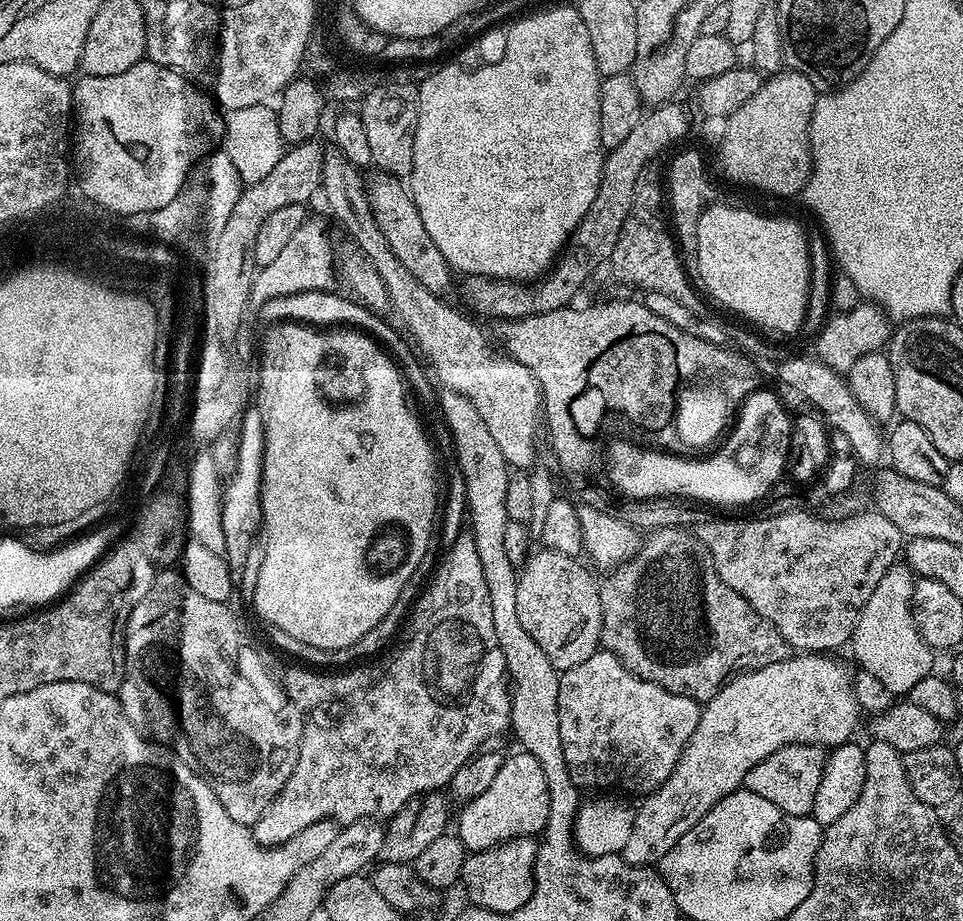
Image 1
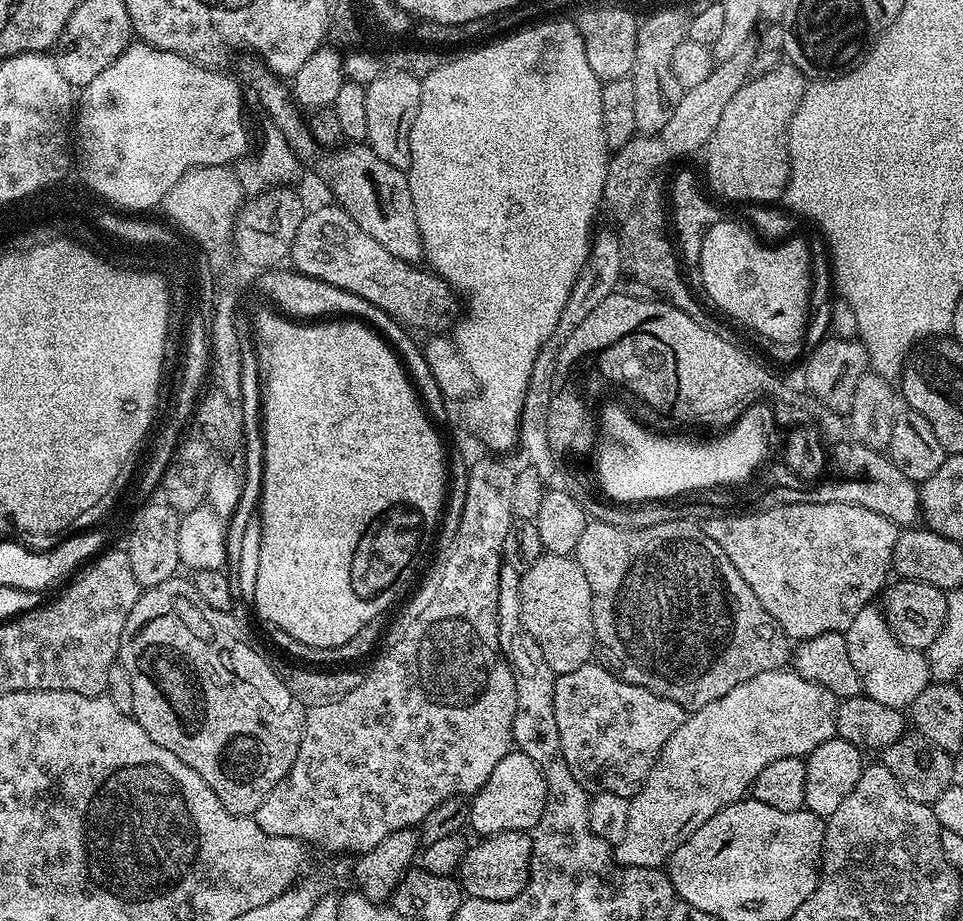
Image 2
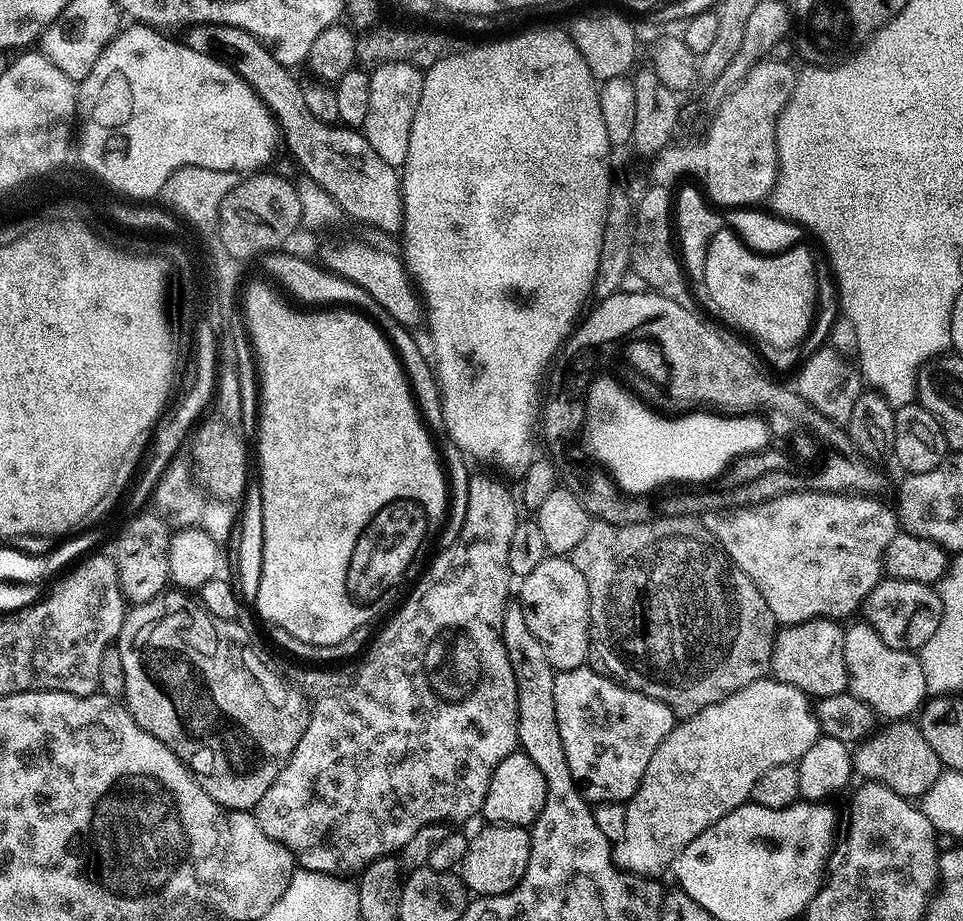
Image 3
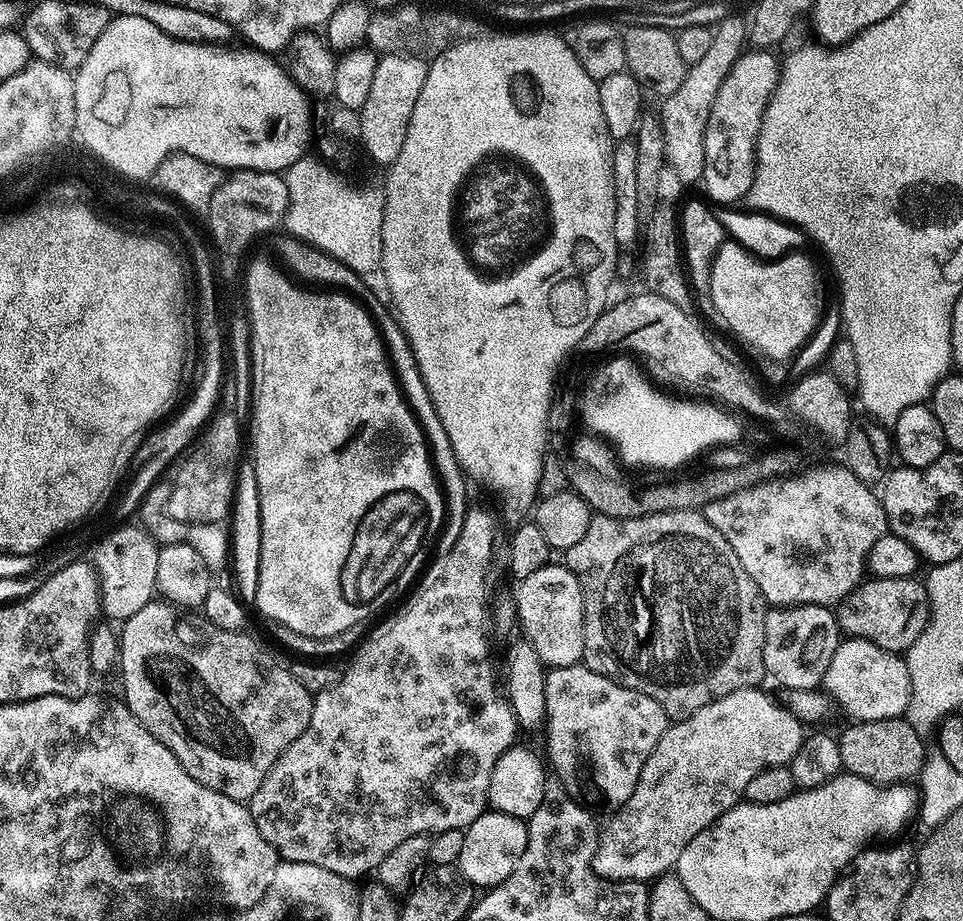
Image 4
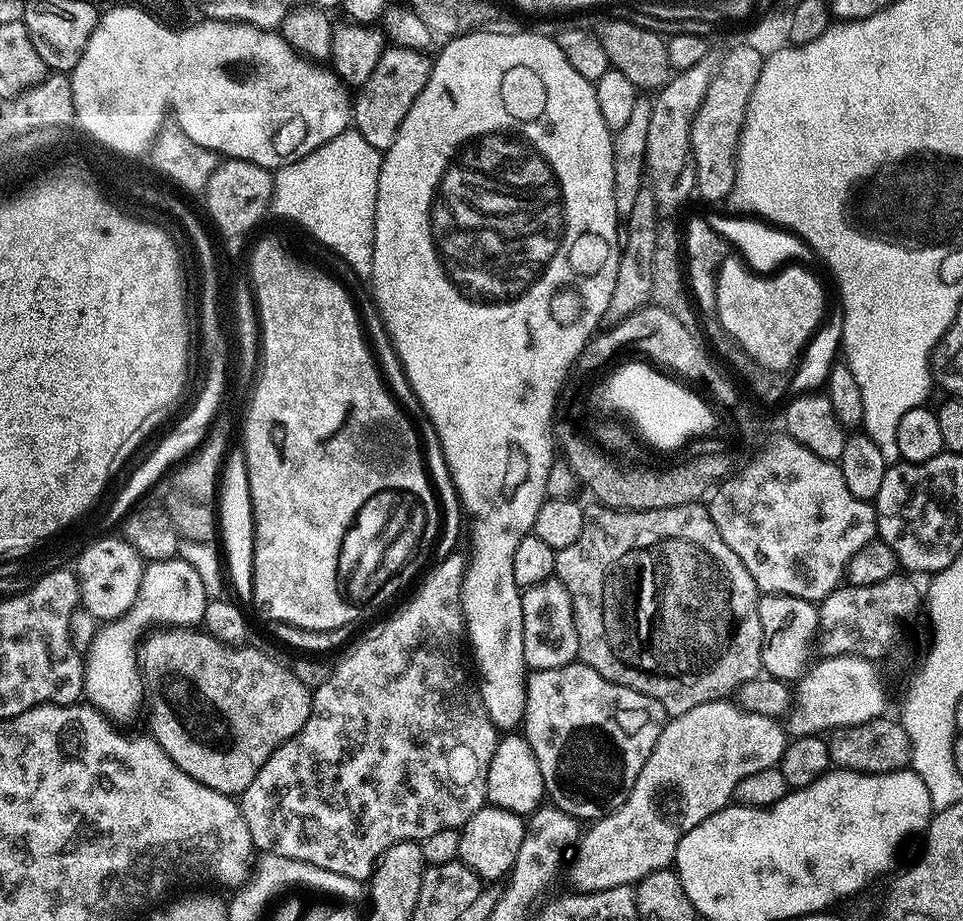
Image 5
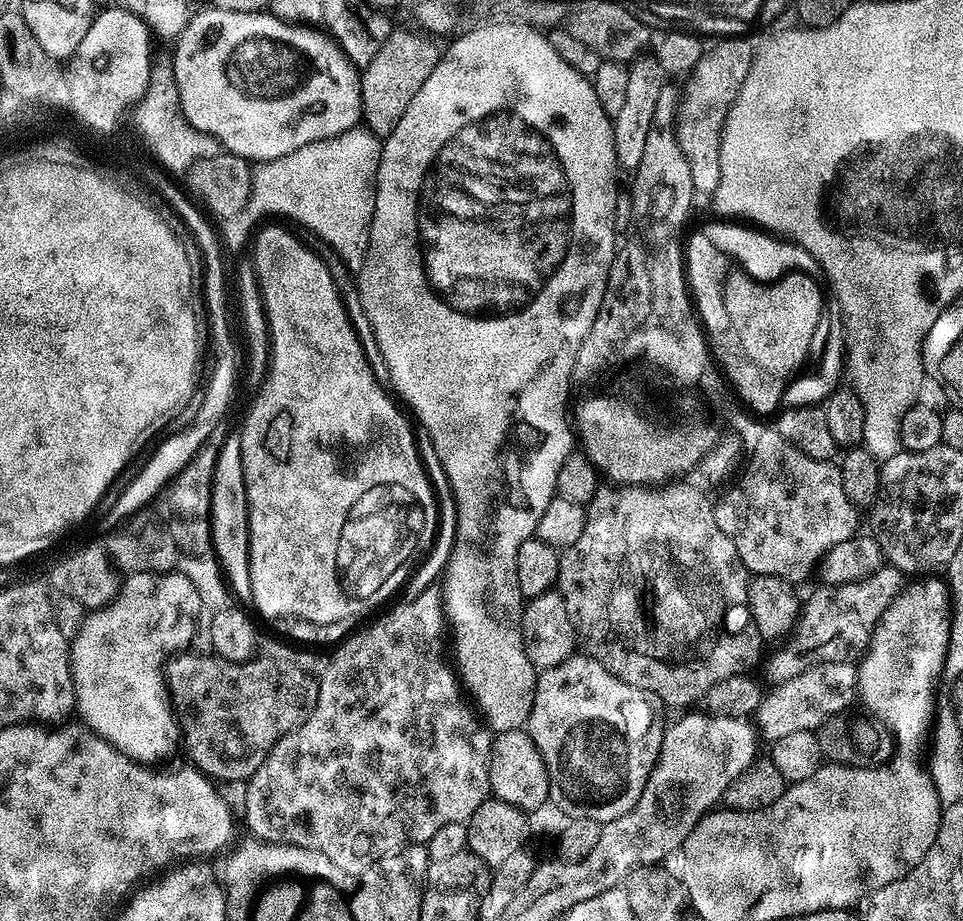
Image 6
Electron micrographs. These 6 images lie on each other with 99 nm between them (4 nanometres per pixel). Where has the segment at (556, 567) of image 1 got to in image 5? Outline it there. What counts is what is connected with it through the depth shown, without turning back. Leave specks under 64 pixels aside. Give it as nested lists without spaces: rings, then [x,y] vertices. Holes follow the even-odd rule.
[[[558,579],[543,580],[523,589],[522,598],[522,650],[524,663],[529,669],[541,672],[573,663],[579,657],[578,630],[574,610],[566,586]]]

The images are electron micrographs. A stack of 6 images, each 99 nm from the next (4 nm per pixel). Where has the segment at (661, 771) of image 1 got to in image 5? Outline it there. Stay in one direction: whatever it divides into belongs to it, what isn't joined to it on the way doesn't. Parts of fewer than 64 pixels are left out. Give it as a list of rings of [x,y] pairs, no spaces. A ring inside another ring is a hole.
[[[579,662],[558,666],[554,670],[533,671],[526,680],[526,710],[522,721],[522,735],[528,741],[530,750],[534,750],[534,758],[538,758],[538,770],[542,770],[542,782],[544,783],[547,799],[555,807],[560,808],[566,814],[570,814],[575,820],[581,822],[601,820],[601,818],[608,816],[614,810],[618,810],[622,806],[622,802],[626,802],[630,790],[634,790],[634,782],[638,782],[638,774],[642,774],[642,766],[646,766],[646,758],[650,758],[650,754],[662,734],[665,723],[666,713],[662,702],[658,702],[638,690],[630,690],[626,686],[618,686],[614,682],[602,678],[602,674],[598,674],[598,670]]]

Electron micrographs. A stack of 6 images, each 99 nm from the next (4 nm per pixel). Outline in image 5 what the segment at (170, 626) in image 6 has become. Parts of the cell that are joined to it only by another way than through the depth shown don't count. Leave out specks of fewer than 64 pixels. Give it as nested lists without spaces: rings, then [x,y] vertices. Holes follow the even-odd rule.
[[[183,558],[151,561],[145,567],[138,594],[130,608],[117,620],[107,621],[87,645],[84,660],[87,703],[116,722],[130,719],[139,708],[141,711],[146,693],[138,649],[146,633],[157,626],[199,625],[206,614],[209,599],[206,586],[202,586],[202,578],[198,578],[198,570],[194,570],[190,562]]]

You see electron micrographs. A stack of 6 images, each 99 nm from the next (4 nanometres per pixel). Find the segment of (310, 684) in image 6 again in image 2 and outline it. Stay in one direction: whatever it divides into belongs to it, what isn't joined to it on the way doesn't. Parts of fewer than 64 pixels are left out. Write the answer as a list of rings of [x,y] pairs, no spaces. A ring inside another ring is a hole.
[[[177,574],[166,582],[158,582],[158,586],[141,591],[138,602],[134,602],[134,610],[130,610],[130,618],[126,618],[126,626],[120,639],[120,655],[118,662],[130,674],[130,687],[134,690],[134,710],[130,713],[132,719],[162,746],[162,750],[170,750],[190,770],[194,770],[206,782],[206,786],[235,816],[252,816],[262,806],[266,794],[288,777],[288,772],[294,766],[294,758],[298,758],[298,746],[304,733],[305,705],[300,704],[290,694],[288,685],[284,683],[281,673],[275,672],[246,641],[240,637],[240,624],[232,617],[231,611],[214,610],[214,606],[206,606],[202,598],[198,598],[198,590],[194,590],[191,579]]]

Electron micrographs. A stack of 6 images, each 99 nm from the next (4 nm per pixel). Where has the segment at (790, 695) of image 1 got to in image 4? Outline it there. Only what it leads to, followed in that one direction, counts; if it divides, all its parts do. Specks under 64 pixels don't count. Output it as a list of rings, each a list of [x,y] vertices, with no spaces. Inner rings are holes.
[[[759,687],[743,688],[742,690],[734,690],[734,694],[726,694],[726,698],[718,698],[714,702],[710,702],[710,706],[702,706],[702,710],[698,710],[694,714],[690,714],[690,718],[685,720],[677,720],[668,727],[662,734],[662,738],[658,742],[658,746],[654,746],[654,750],[650,754],[650,758],[646,758],[646,766],[642,766],[642,774],[638,778],[638,782],[634,786],[634,794],[630,794],[630,798],[611,817],[612,820],[608,825],[603,825],[600,832],[600,840],[596,843],[596,853],[592,858],[592,869],[596,871],[596,875],[604,880],[643,880],[651,882],[658,876],[671,873],[676,867],[678,858],[682,854],[682,850],[686,850],[686,846],[698,834],[702,834],[702,830],[706,830],[713,824],[718,817],[741,803],[744,800],[744,791],[746,785],[750,783],[750,778],[754,778],[754,774],[762,774],[762,770],[773,768],[779,764],[787,765],[794,758],[794,754],[798,750],[798,746],[804,740],[806,735],[805,725],[800,723],[798,718],[794,718],[787,709],[783,708],[778,702],[775,702],[766,693],[760,692]]]

